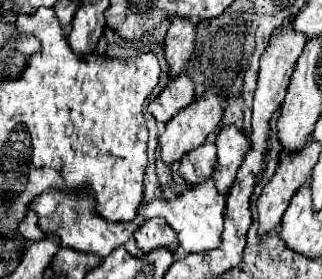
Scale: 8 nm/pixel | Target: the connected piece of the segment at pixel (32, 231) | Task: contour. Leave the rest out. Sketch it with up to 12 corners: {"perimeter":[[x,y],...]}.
{"perimeter":[[29,209],[18,226],[28,240],[40,240],[48,235],[38,225],[37,214]]}

